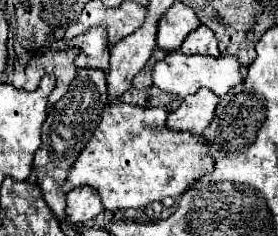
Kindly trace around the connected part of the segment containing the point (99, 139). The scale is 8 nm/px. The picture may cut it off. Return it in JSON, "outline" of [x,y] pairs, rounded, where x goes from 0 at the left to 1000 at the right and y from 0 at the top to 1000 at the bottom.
{"outline":[[[446,432],[388,441],[331,593],[252,720],[223,788],[230,814],[273,788],[331,788],[353,805],[381,890],[518,881],[597,831],[647,839],[698,763],[763,729],[770,669],[755,661],[755,610],[727,576],[604,551],[597,492],[604,466],[590,458],[511,458]]]}

